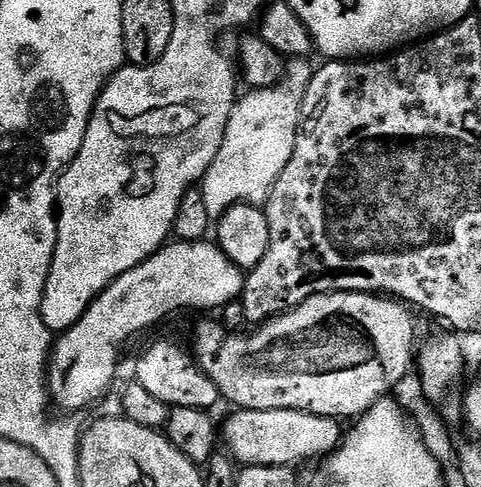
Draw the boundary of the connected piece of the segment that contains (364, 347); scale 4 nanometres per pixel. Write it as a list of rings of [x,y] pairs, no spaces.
[[[330,292],[314,296],[298,304],[295,308],[290,308],[282,312],[279,316],[274,316],[271,320],[265,320],[262,324],[252,327],[251,332],[226,332],[219,324],[207,320],[195,332],[195,348],[193,355],[195,361],[199,363],[199,368],[217,386],[220,397],[224,401],[235,404],[239,410],[297,410],[298,412],[308,412],[314,416],[329,416],[332,418],[344,418],[343,416],[358,417],[360,414],[373,407],[378,400],[390,397],[391,391],[406,378],[412,375],[417,364],[417,345],[420,343],[419,332],[415,329],[416,313],[412,311],[406,303],[395,298],[388,298],[383,294],[372,294],[369,292]]]

